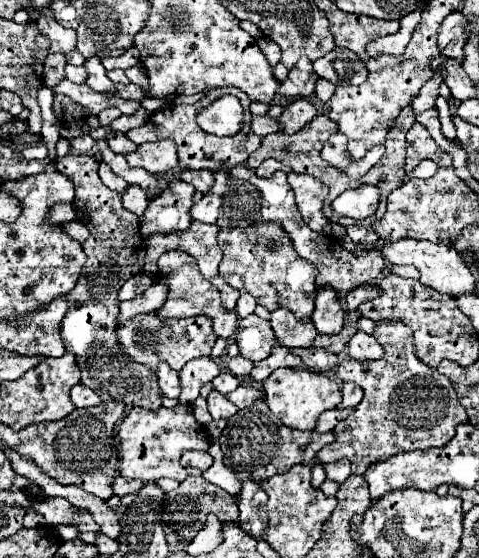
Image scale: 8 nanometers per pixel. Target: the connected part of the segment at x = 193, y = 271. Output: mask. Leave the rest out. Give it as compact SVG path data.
M169 251L169 253L165 253L165 255L159 257L157 265L159 265L159 273L155 275L155 279L157 281L165 281L165 285L169 287L169 297L165 301L165 307L161 307L161 311L155 311L157 315L167 315L167 317L209 315L213 319L213 331L215 331L217 337L229 339L235 333L235 329L237 329L237 313L223 309L217 287L213 287L199 273L197 261L193 257L185 255L183 251Z

